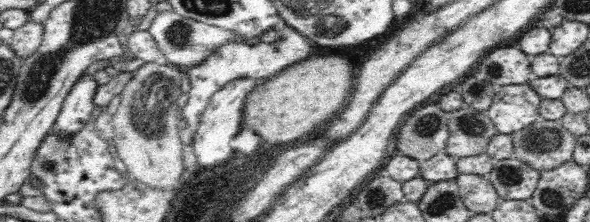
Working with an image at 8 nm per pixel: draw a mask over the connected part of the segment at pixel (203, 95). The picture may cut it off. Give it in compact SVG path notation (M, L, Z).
M286 25L280 31L280 37L277 41L271 43L256 41L250 44L238 40L228 40L220 47L213 49L201 62L184 68L184 75L190 81L190 91L188 91L188 97L181 109L182 119L187 121L180 128L180 137L184 140L184 145L192 144L200 116L206 109L212 95L220 88L234 79L253 79L254 81L268 79L274 73L286 69L288 65L305 60L306 55L310 53L311 46L306 38Z

